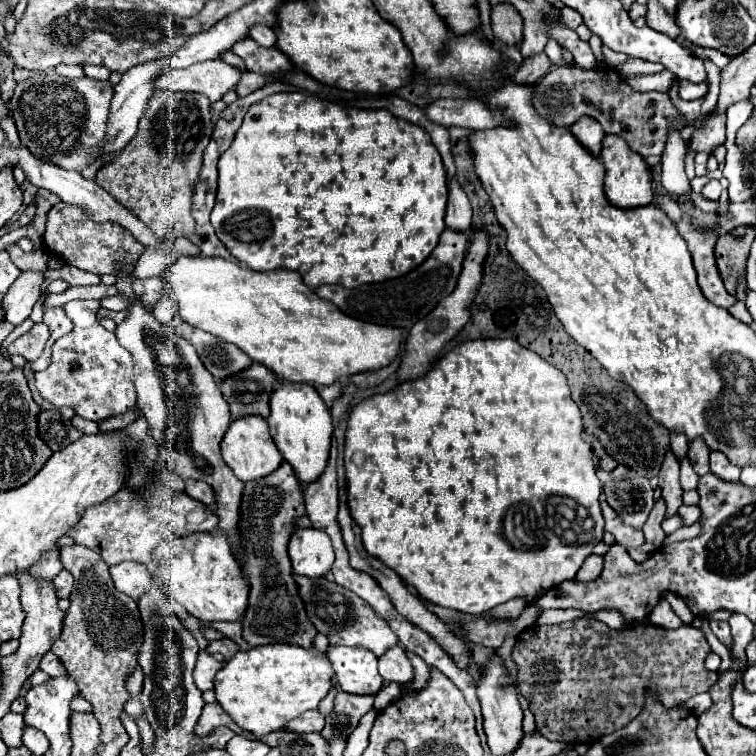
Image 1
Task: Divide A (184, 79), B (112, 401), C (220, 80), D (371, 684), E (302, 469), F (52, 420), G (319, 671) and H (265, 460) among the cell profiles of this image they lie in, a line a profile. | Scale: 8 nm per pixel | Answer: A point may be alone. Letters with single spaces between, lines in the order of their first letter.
A C
B
D
E
F
G
H

